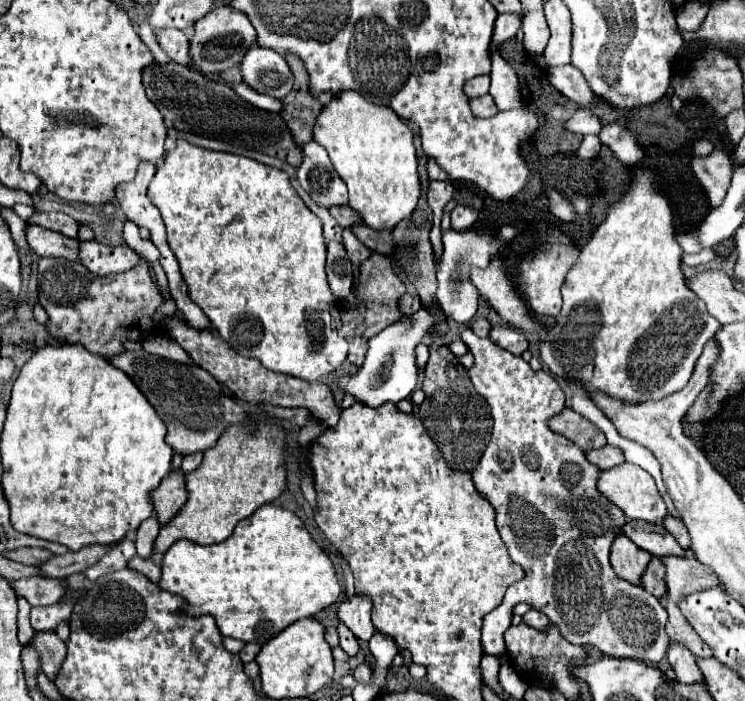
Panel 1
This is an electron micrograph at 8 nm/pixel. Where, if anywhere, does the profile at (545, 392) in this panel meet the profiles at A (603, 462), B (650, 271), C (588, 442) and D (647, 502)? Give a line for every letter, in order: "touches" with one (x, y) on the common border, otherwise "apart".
A: touches (592, 463)
B: touches (550, 373)
C: touches (561, 434)
D: touches (609, 499)

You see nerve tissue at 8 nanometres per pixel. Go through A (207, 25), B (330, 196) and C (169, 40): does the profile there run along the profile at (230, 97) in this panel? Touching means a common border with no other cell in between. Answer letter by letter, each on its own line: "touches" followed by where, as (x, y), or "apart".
A: touches (197, 70)
B: touches (302, 156)
C: touches (180, 63)

